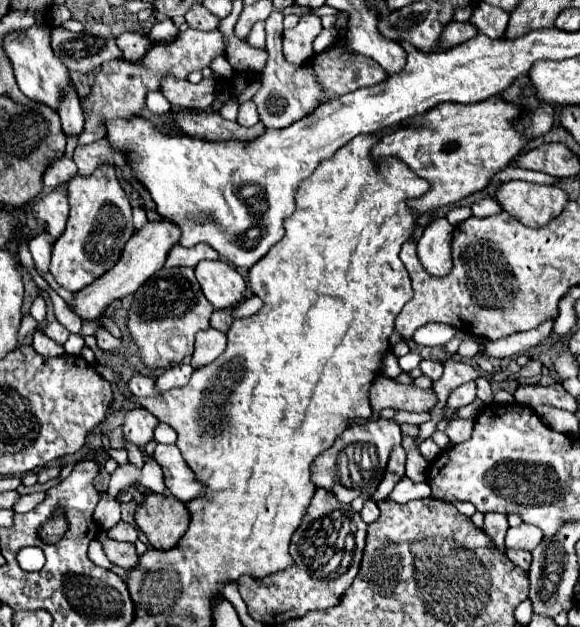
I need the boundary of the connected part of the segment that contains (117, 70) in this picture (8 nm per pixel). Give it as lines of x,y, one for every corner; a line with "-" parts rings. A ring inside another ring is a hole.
186,29
184,33
178,33
174,43
154,43
150,53
138,63
130,63
124,59
108,61
102,65
100,73
96,75
96,83
92,87
92,93
82,101
82,107
86,109
86,125
82,135
78,137
80,145
94,143
96,139
104,137
104,121
106,119
130,119
134,115
142,115
146,107
146,93
158,91
160,79
166,73
172,73
178,79
186,79
192,71
202,71
212,63
214,57
222,55
226,51
226,43
222,33
218,31
196,31

